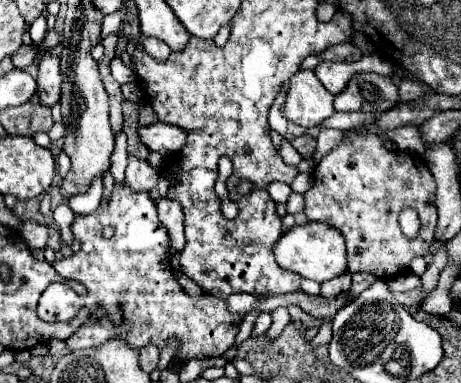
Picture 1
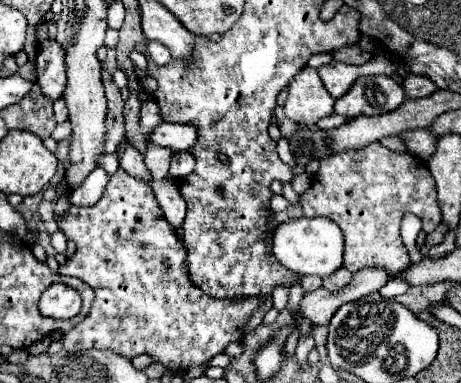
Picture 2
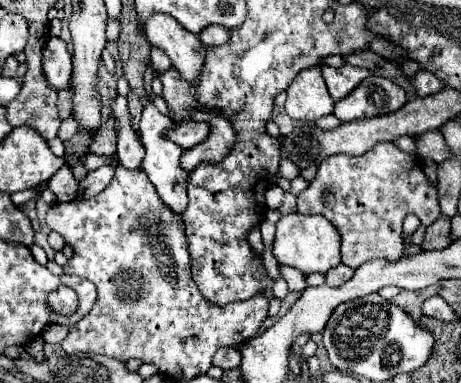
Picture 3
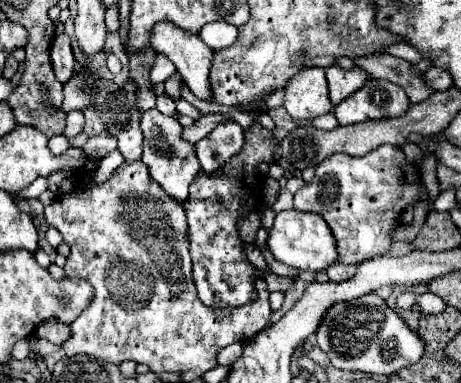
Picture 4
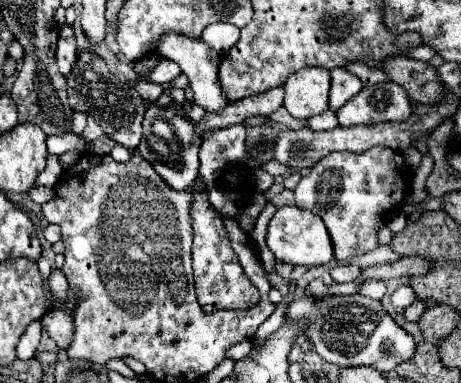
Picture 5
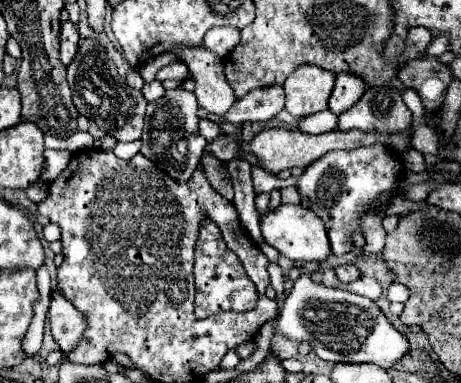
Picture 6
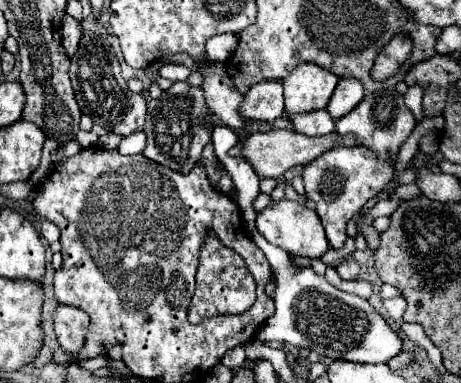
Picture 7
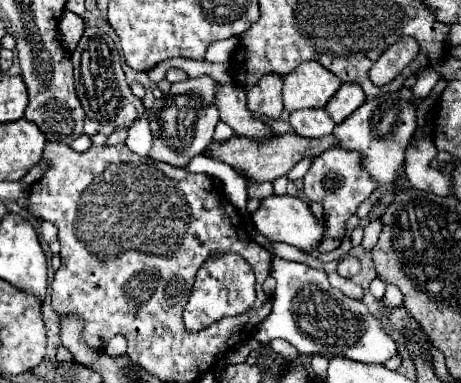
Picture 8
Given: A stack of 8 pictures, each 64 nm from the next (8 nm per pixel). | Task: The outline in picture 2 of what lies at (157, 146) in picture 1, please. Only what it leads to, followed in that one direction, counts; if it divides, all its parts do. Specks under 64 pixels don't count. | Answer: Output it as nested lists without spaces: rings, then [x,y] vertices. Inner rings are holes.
[[[160,124],[154,128],[148,136],[152,144],[170,148],[172,152],[184,152],[192,146],[192,140],[196,140],[196,128],[188,128],[186,124]]]

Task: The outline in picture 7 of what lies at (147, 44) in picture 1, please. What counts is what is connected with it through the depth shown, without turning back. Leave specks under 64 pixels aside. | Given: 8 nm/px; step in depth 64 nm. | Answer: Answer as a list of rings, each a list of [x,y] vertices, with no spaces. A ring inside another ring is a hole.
[[[166,64],[158,70],[160,78],[170,78],[170,80],[186,80],[190,76],[190,68],[178,66],[178,64]]]

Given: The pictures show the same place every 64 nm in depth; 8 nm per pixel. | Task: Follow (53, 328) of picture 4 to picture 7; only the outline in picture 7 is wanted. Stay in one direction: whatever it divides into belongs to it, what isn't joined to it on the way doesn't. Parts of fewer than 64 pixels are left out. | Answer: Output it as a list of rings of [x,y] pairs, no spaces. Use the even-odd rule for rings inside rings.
[[[58,304],[54,310],[54,332],[60,346],[66,352],[76,354],[84,346],[86,314],[76,306]]]

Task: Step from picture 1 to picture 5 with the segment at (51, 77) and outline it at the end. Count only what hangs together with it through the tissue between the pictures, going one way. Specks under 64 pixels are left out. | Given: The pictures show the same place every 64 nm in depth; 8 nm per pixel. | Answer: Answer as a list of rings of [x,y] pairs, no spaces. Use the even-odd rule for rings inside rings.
[[[70,26],[60,28],[58,46],[56,46],[56,64],[62,76],[68,76],[72,70],[72,64],[76,60],[76,38],[74,30]]]

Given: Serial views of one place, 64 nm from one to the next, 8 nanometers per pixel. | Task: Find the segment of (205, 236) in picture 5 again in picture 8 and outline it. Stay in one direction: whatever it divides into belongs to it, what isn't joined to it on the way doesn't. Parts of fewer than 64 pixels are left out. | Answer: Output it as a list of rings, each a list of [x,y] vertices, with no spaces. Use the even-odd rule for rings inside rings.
[[[214,252],[206,258],[206,262],[200,266],[196,274],[194,290],[184,310],[184,324],[188,330],[200,330],[224,316],[244,314],[254,304],[254,296],[256,292],[250,264],[240,254]]]

